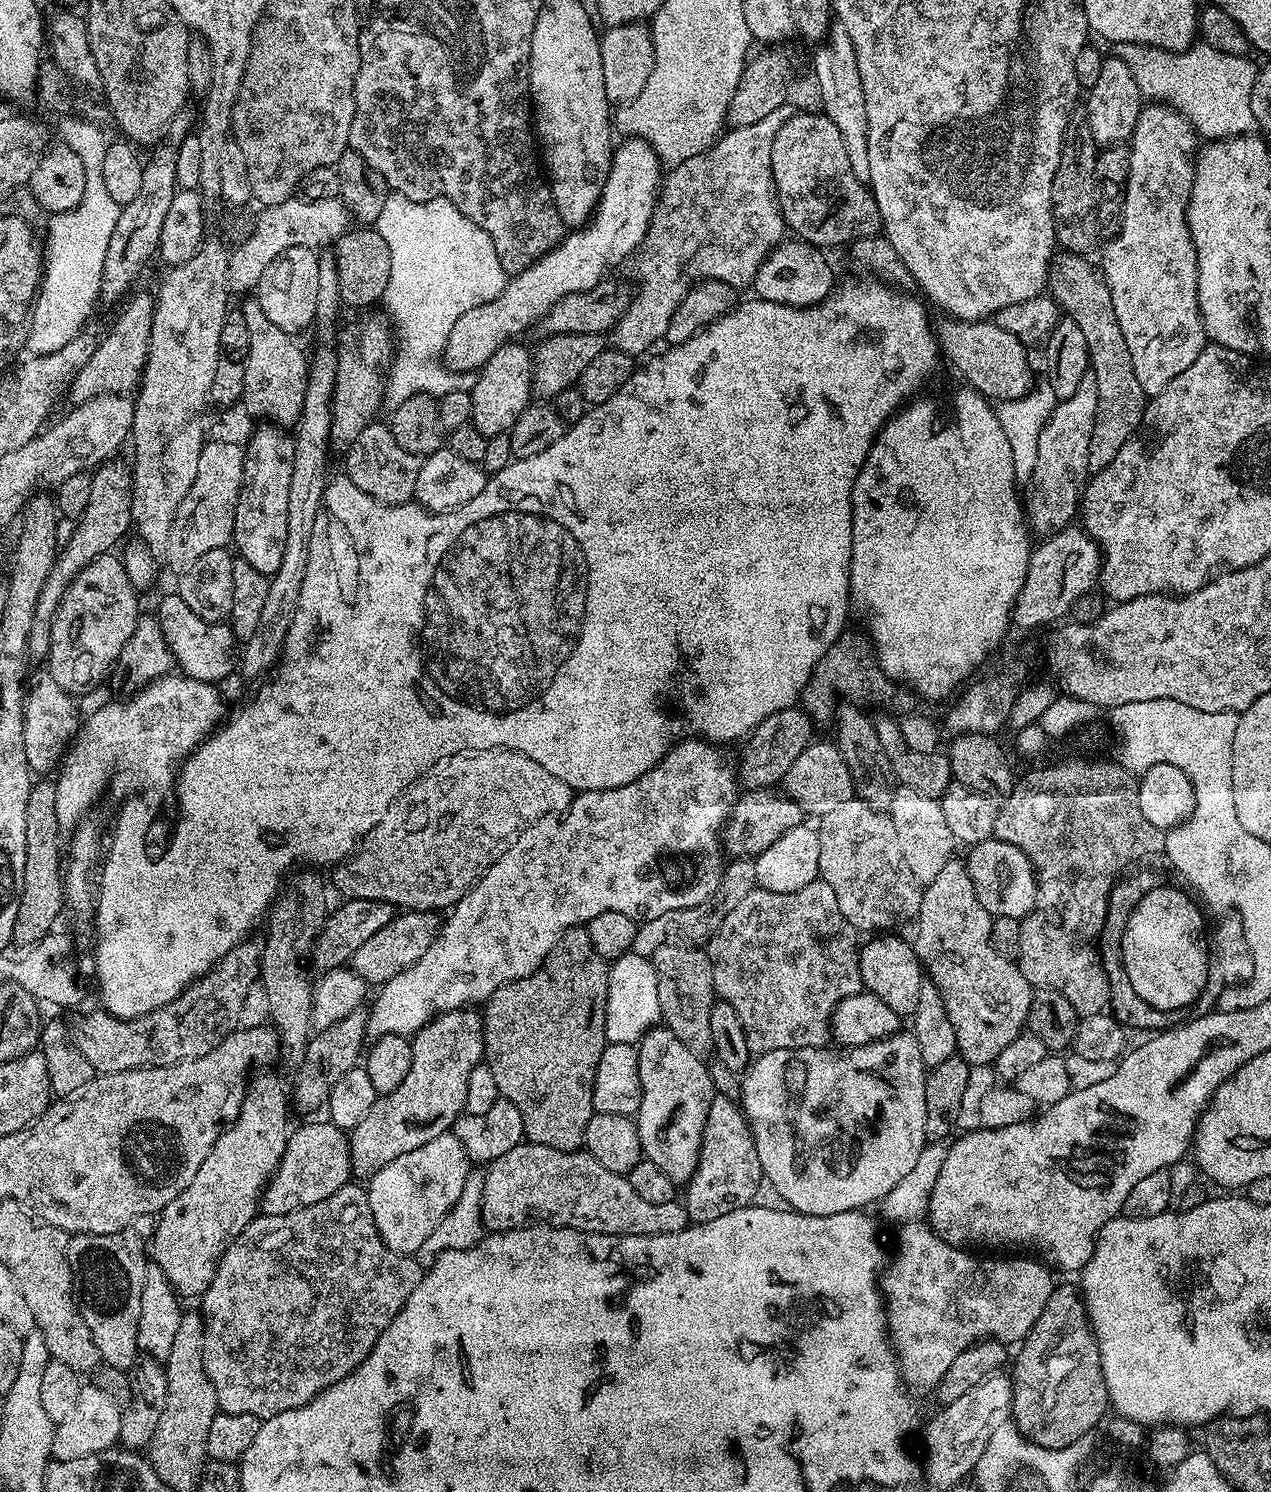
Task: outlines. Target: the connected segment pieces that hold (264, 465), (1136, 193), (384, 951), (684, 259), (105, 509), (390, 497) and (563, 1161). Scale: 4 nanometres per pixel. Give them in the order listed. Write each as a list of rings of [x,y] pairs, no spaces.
[[[260,427],[264,428],[258,429],[244,448],[244,484],[240,488],[232,535],[239,559],[250,562],[254,570],[270,578],[281,565],[286,546],[286,506],[290,503],[294,440],[275,427]]]
[[[1163,102],[1141,107],[1128,148],[1128,178],[1122,189],[1124,209],[1120,212],[1120,233],[1104,248],[1102,271],[1110,286],[1114,318],[1118,318],[1122,338],[1126,338],[1126,350],[1130,350],[1130,362],[1134,362],[1134,374],[1138,374],[1138,382],[1148,398],[1166,390],[1166,386],[1198,358],[1206,343],[1204,320],[1198,306],[1196,251],[1188,229],[1188,202],[1196,181],[1196,140],[1198,136],[1191,121],[1177,109]]]
[[[404,910],[393,915],[392,920],[382,930],[378,930],[378,934],[374,934],[352,956],[350,967],[369,986],[382,985],[390,978],[394,978],[394,974],[402,974],[402,970],[414,966],[414,962],[418,962],[418,958],[422,958],[422,954],[430,950],[434,938],[440,933],[442,920],[441,917],[436,916],[439,915],[435,911],[414,912],[411,910]]]
[[[791,103],[782,105],[778,110],[771,112],[766,118],[754,122],[754,126],[742,126],[741,128],[733,127],[731,130],[725,131],[723,135],[717,139],[702,154],[694,154],[694,158],[686,158],[686,162],[682,162],[674,169],[671,169],[663,177],[660,185],[660,195],[656,201],[656,212],[652,215],[652,221],[648,227],[648,233],[643,244],[632,253],[630,257],[630,265],[632,264],[632,276],[640,283],[640,289],[635,289],[630,306],[626,310],[626,314],[615,326],[614,337],[616,336],[615,351],[625,352],[634,358],[640,358],[643,352],[651,353],[656,343],[664,340],[666,330],[670,326],[670,318],[674,318],[674,312],[678,310],[678,306],[682,302],[682,298],[686,298],[686,294],[701,280],[717,280],[718,282],[726,282],[732,288],[737,290],[746,289],[751,285],[752,280],[758,274],[758,270],[762,266],[762,262],[772,253],[773,248],[785,239],[786,225],[784,216],[780,213],[780,201],[776,199],[776,187],[774,186],[774,178],[772,177],[772,167],[770,166],[770,149],[774,147],[774,134],[778,134],[778,129],[782,127],[782,122],[786,122],[786,118],[790,118],[794,114],[794,108]]]
[[[120,458],[105,460],[99,468],[91,473],[90,502],[79,520],[75,521],[72,537],[63,541],[59,549],[50,576],[42,586],[42,594],[38,594],[38,606],[34,606],[34,622],[30,625],[28,639],[28,656],[47,657],[51,648],[51,628],[56,612],[68,588],[74,582],[76,575],[90,562],[100,556],[107,556],[112,548],[132,528],[132,474],[127,463],[123,464]]]
[[[380,423],[368,424],[356,443],[347,449],[347,483],[358,486],[358,490],[370,494],[370,498],[382,504],[409,503],[416,494],[421,457],[410,454],[410,450],[402,450],[402,446],[394,442],[391,427],[387,423]]]
[[[525,1142],[514,1146],[514,1150],[506,1150],[506,1154],[502,1154],[502,1158],[491,1161],[487,1165],[488,1172],[483,1173],[484,1189],[482,1190],[482,1206],[480,1207],[480,1221],[484,1223],[488,1232],[505,1232],[511,1228],[523,1228],[529,1222],[540,1221],[553,1225],[557,1228],[573,1228],[579,1232],[597,1232],[598,1234],[606,1234],[607,1236],[653,1236],[654,1234],[674,1234],[678,1230],[689,1227],[688,1210],[684,1207],[679,1199],[670,1202],[646,1202],[634,1190],[634,1186],[630,1186],[627,1175],[615,1172],[614,1170],[606,1170],[606,1166],[602,1166],[602,1162],[598,1162],[598,1158],[594,1158],[587,1150],[577,1150],[575,1152],[563,1152],[562,1150],[554,1150],[550,1146],[542,1146],[541,1144],[533,1144]]]

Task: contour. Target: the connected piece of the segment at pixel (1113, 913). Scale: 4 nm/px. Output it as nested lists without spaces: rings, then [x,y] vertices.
[[[1144,868],[1141,872],[1137,870],[1129,870],[1123,876],[1119,876],[1116,885],[1110,890],[1108,895],[1108,909],[1106,910],[1106,920],[1114,922],[1118,928],[1114,929],[1110,938],[1102,944],[1102,965],[1105,968],[1105,974],[1108,978],[1110,992],[1110,1008],[1113,1015],[1120,1023],[1128,1026],[1131,1024],[1136,1026],[1148,1026],[1150,1030],[1163,1030],[1173,1028],[1181,1023],[1181,1015],[1175,1008],[1159,1008],[1157,1004],[1152,1004],[1152,1000],[1144,1000],[1140,996],[1140,992],[1134,991],[1131,974],[1126,974],[1126,957],[1124,956],[1124,940],[1126,938],[1126,929],[1129,928],[1130,914],[1138,906],[1138,902],[1142,902],[1144,895],[1154,887],[1157,887],[1158,880],[1150,869]]]

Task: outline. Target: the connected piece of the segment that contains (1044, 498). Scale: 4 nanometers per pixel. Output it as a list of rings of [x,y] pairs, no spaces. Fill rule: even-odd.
[[[1078,391],[1069,400],[1062,400],[1057,403],[1040,428],[1040,432],[1036,435],[1034,445],[1036,457],[1032,460],[1032,477],[1028,480],[1028,493],[1023,493],[1022,507],[1029,529],[1035,535],[1037,532],[1037,537],[1047,538],[1054,532],[1061,532],[1063,528],[1069,527],[1077,519],[1080,497],[1090,476],[1088,455],[1090,454],[1092,431],[1096,425],[1097,406],[1098,398],[1095,391]]]

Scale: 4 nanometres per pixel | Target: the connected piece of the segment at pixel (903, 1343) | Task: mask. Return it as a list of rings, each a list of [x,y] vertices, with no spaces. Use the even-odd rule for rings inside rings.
[[[905,1222],[899,1225],[897,1232],[900,1233],[896,1236],[896,1253],[893,1256],[891,1253],[890,1259],[886,1264],[886,1275],[882,1280],[882,1299],[886,1309],[886,1331],[892,1351],[896,1353],[896,1363],[900,1366],[900,1378],[909,1389],[935,1389],[942,1378],[942,1374],[946,1374],[946,1370],[954,1363],[954,1358],[958,1358],[958,1354],[962,1354],[962,1350],[966,1350],[971,1344],[976,1343],[978,1340],[995,1338],[1005,1346],[1012,1346],[1012,1343],[1015,1345],[1017,1342],[1023,1341],[1024,1337],[1027,1336],[1028,1332],[1034,1326],[1034,1322],[1038,1322],[1038,1314],[1042,1314],[1042,1306],[1046,1306],[1046,1298],[1050,1298],[1054,1287],[1054,1279],[1052,1280],[1054,1272],[1049,1265],[1036,1258],[1027,1260],[1024,1257],[1027,1255],[1024,1254],[1016,1254],[1013,1260],[995,1260],[992,1256],[971,1256],[968,1250],[965,1250],[963,1247],[946,1243],[932,1229],[931,1223],[928,1222]]]

